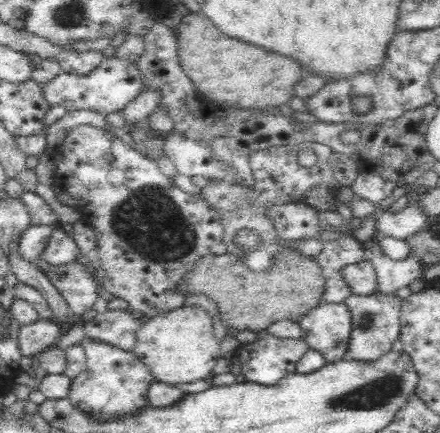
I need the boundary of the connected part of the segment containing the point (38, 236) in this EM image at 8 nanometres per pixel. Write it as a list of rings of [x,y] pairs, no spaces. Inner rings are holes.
[[[53,224],[31,225],[27,231],[23,231],[23,237],[19,243],[19,255],[45,274],[51,273],[54,267],[49,260],[43,258],[53,228]]]

